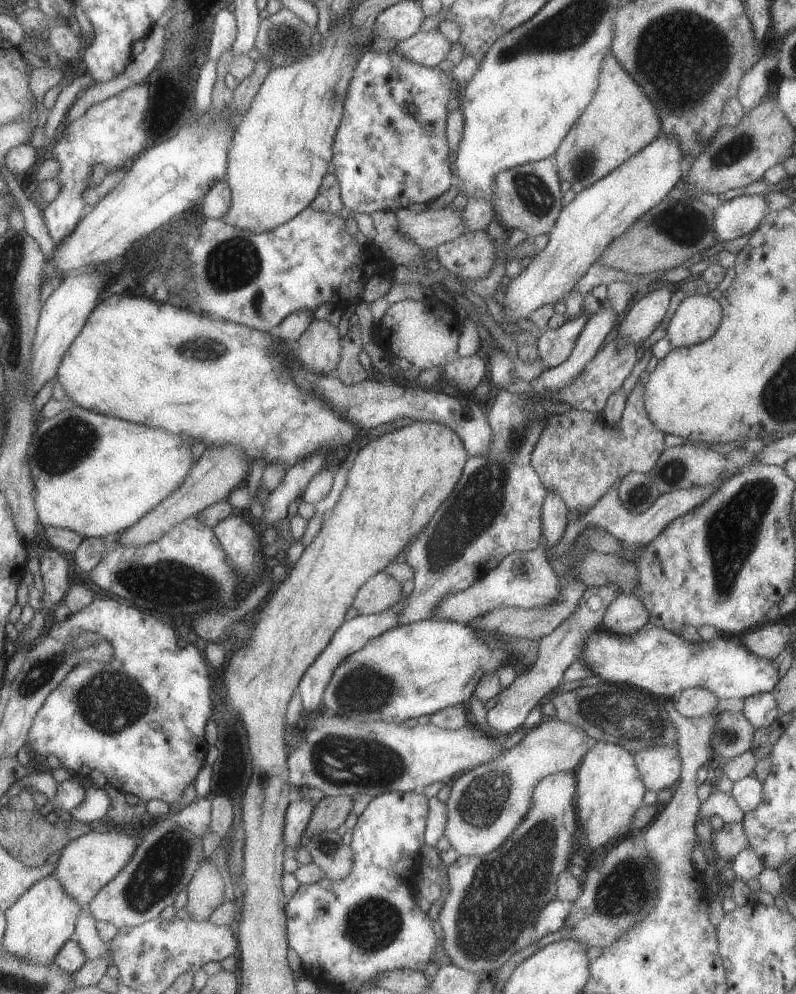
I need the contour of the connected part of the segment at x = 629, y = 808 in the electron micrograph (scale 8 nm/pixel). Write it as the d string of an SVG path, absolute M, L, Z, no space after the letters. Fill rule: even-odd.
M596 741L574 771L577 820L589 848L599 848L611 838L628 835L634 812L643 804L646 788L641 782L632 755L620 746Z

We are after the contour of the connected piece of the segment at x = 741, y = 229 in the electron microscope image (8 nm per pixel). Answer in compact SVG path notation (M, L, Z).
M741 195L725 201L713 211L713 228L718 240L733 240L750 234L769 212L763 195Z

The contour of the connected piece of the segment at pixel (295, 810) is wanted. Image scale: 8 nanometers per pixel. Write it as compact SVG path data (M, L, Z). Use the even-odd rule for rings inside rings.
M299 797L288 804L284 814L283 836L286 846L293 847L306 829L314 804L309 799Z

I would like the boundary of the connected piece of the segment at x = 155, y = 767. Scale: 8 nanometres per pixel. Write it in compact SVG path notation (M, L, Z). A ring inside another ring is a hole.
M115 598L95 599L81 612L72 613L64 621L56 621L49 633L65 640L85 630L98 632L111 641L116 657L109 663L83 661L69 672L38 712L27 747L33 749L33 754L57 756L62 766L69 770L79 770L83 764L97 769L105 774L108 783L125 794L139 796L146 804L153 799L173 805L179 803L207 760L210 744L207 738L203 739L203 732L213 714L209 664L197 646L179 644L181 638L177 634L176 621L135 605L121 604Z

